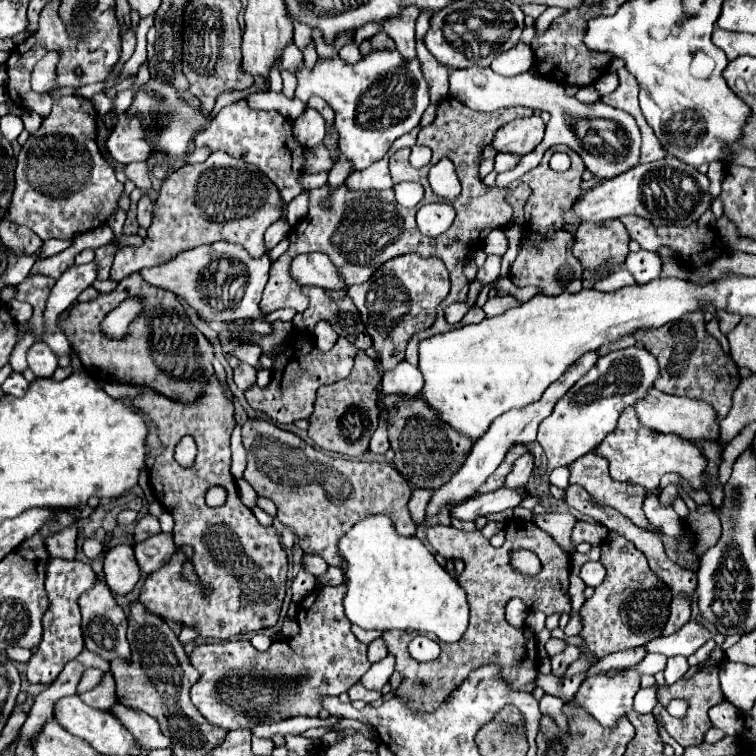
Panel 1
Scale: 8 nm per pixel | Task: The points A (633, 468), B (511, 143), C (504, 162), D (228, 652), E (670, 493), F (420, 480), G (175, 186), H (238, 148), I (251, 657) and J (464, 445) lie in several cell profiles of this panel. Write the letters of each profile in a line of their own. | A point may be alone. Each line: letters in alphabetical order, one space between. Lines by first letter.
A
B
C
D I
E
F J
G
H

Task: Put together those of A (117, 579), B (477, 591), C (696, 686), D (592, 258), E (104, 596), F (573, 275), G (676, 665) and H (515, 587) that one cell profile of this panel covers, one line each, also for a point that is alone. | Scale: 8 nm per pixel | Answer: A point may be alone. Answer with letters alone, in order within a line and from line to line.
A
B H
C
D
E
F
G

